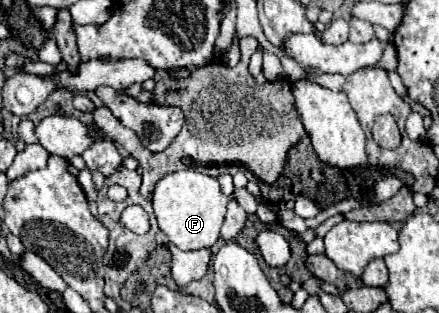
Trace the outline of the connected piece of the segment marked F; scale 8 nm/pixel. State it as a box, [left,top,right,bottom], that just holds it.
[152,168,228,250]

